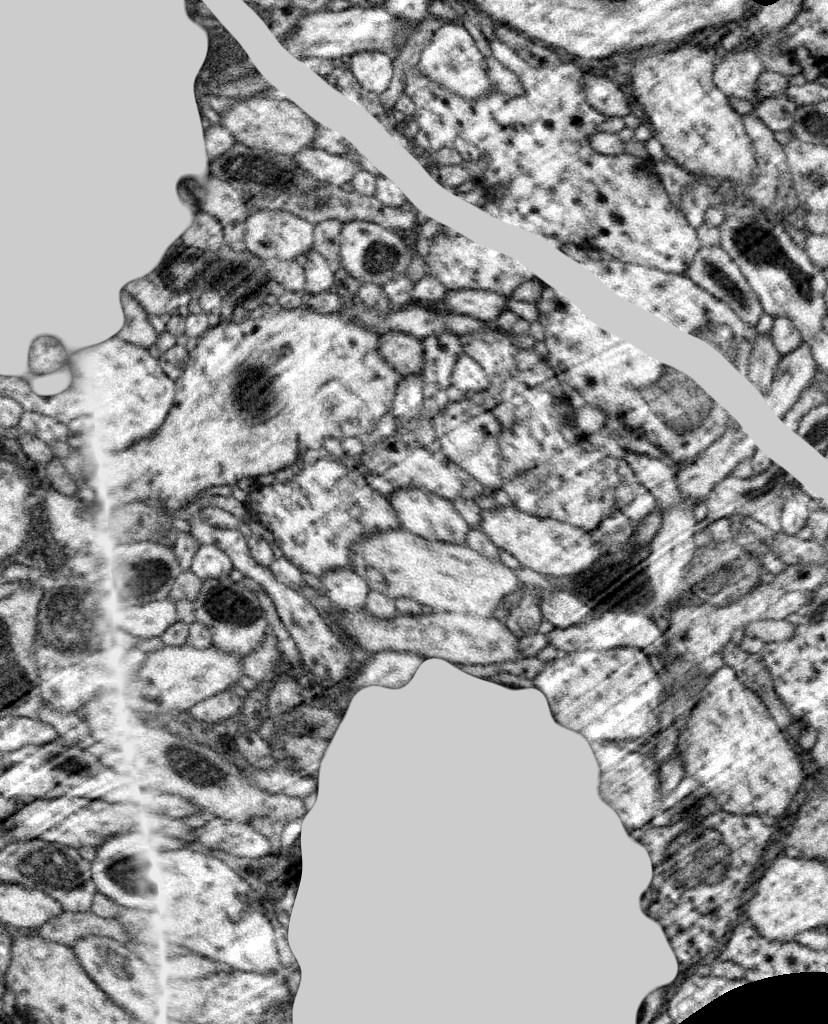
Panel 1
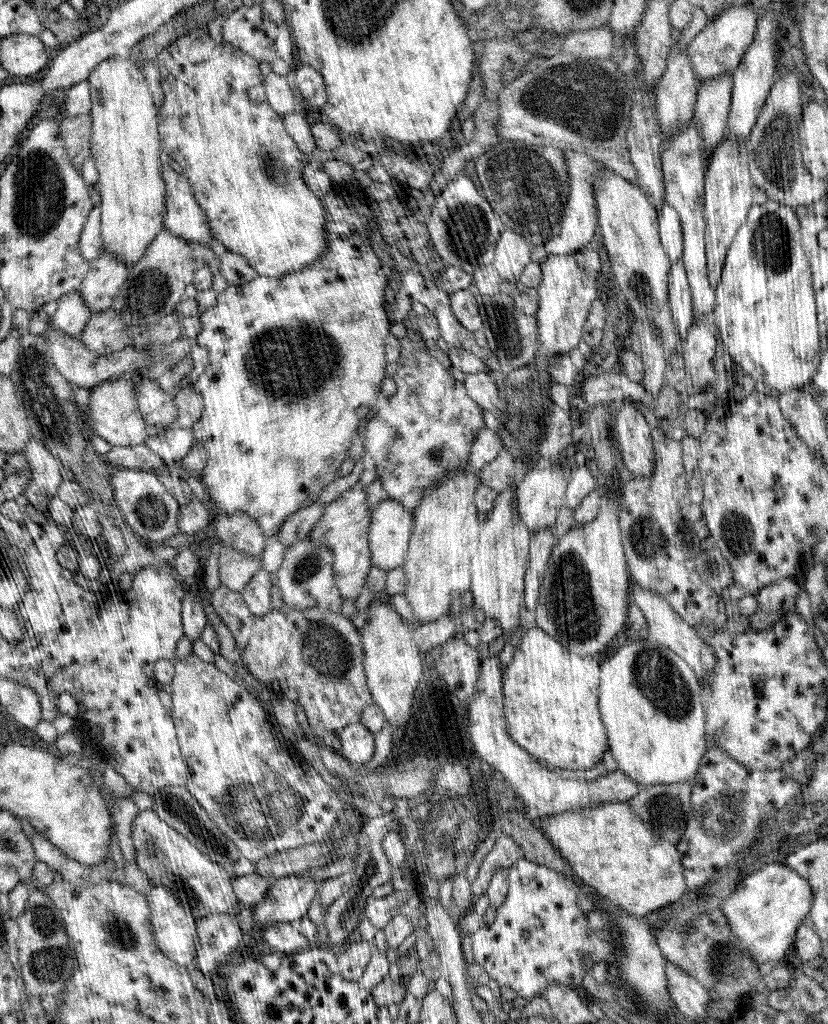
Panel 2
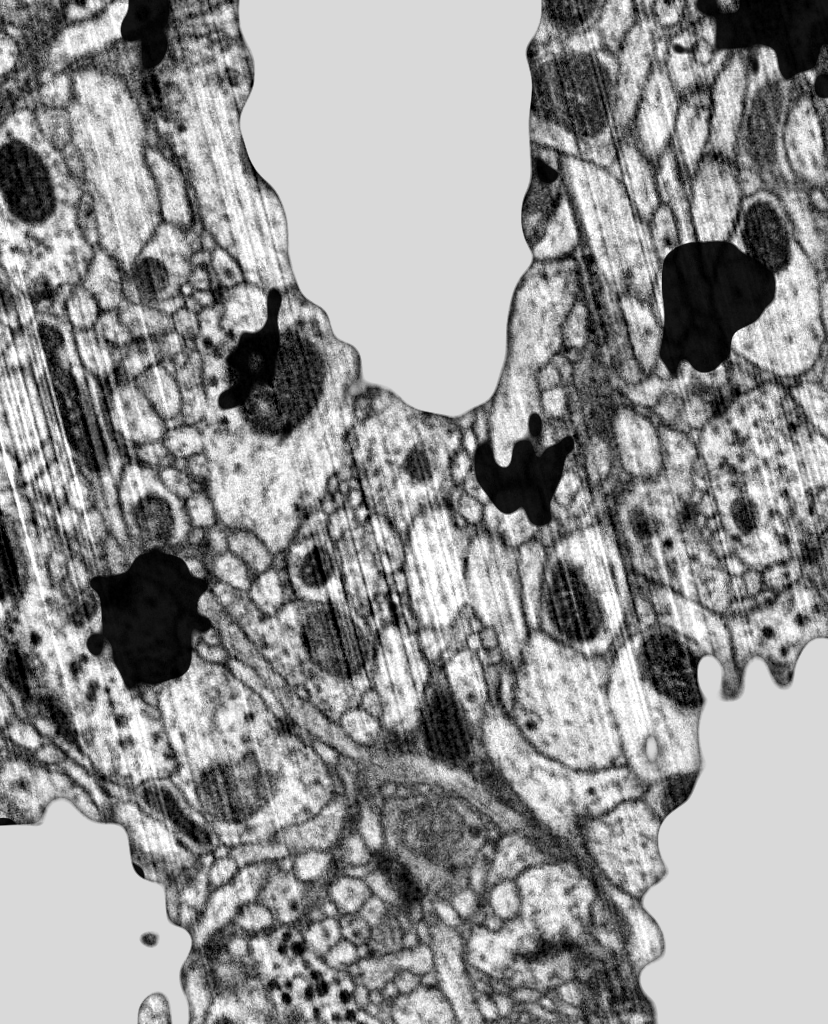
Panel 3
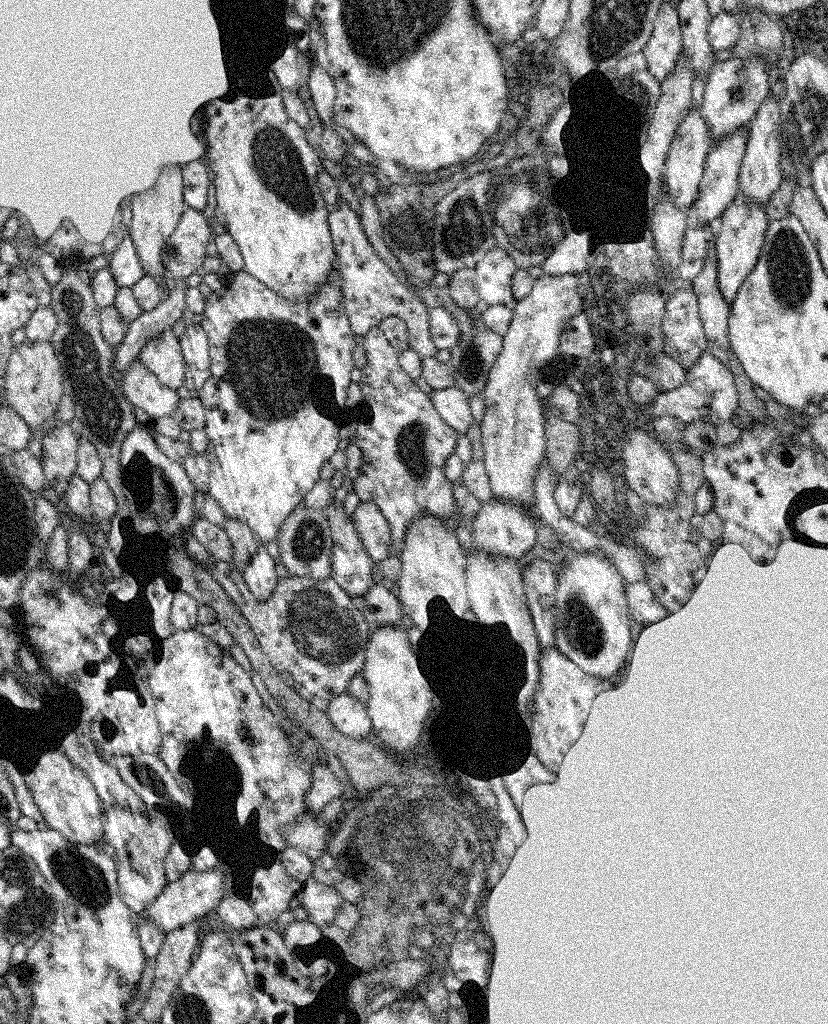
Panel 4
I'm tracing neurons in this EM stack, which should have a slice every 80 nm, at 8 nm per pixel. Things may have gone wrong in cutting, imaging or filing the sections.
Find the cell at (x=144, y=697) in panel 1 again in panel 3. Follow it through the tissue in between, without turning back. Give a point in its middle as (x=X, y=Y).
(x=541, y=305)

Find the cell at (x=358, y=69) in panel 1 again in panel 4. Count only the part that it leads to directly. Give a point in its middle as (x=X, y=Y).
(x=9, y=429)

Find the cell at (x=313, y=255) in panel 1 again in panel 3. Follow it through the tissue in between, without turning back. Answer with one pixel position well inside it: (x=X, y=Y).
(x=184, y=442)

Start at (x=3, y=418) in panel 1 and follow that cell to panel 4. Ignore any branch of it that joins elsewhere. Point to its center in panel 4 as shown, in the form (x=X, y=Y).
(x=284, y=63)

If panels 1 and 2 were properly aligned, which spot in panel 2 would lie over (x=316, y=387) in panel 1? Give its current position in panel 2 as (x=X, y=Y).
(x=293, y=430)

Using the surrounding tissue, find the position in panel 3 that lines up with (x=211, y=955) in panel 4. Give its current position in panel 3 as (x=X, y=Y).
(x=237, y=968)

